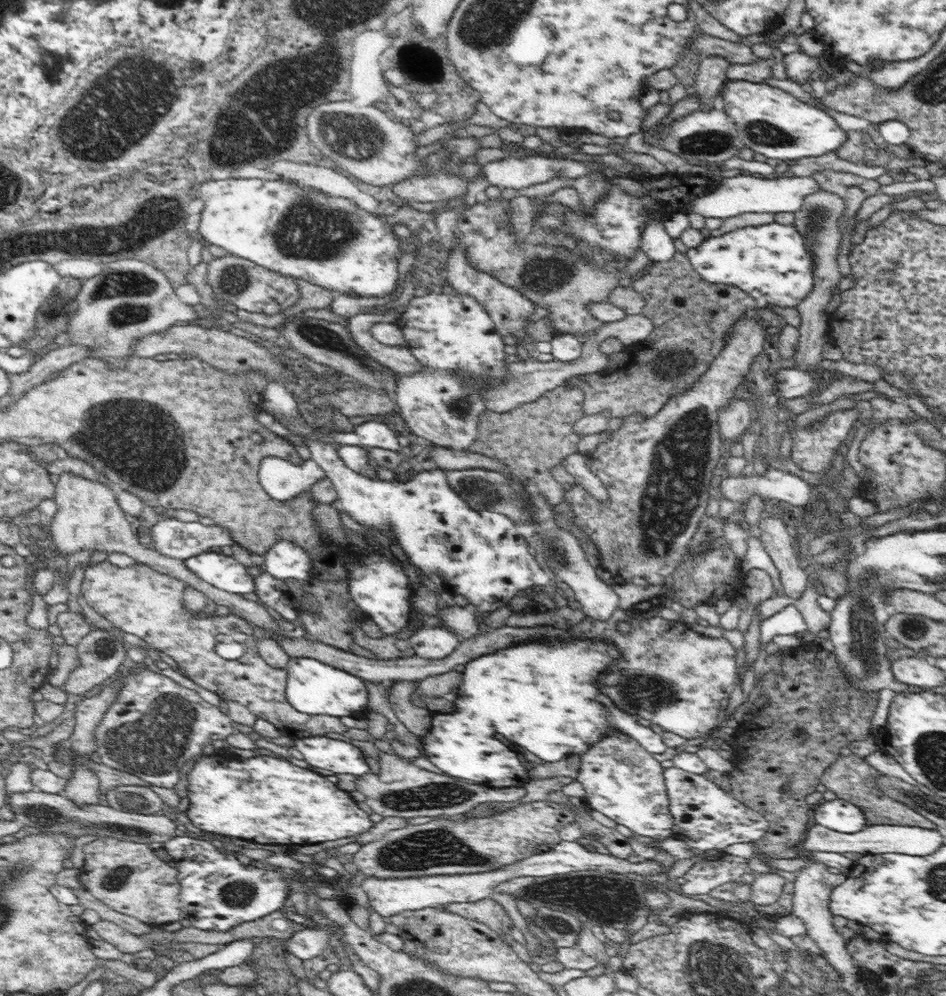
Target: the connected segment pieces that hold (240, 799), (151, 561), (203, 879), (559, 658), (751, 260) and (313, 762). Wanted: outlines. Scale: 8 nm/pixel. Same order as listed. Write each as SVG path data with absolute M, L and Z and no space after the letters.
M216 751L213 754L214 756L198 755L198 761L187 772L187 797L190 801L187 815L200 830L260 844L318 844L326 840L358 836L373 825L369 815L356 805L350 793L328 782L326 776L298 768L288 760L270 756L252 756L240 760L216 754Z
M62 473L55 485L54 500L57 504L57 512L48 521L52 541L61 554L74 554L74 552L80 552L80 550L127 554L135 562L146 564L160 573L184 581L188 587L204 593L208 600L214 602L214 604L228 606L229 609L236 610L240 617L270 631L273 637L285 638L277 620L268 613L262 603L258 604L258 602L248 600L242 595L216 588L212 583L206 582L197 574L194 574L185 565L185 561L164 556L156 550L149 550L146 546L142 546L134 530L132 519L127 517L120 508L117 498L108 485L67 473Z
M176 837L164 847L177 860L180 904L188 913L193 928L228 932L240 924L273 914L285 906L288 886L284 875L272 870L244 865L234 855L219 851L209 841L191 837Z
M568 638L522 642L471 660L462 672L462 685L454 691L459 691L459 695L453 699L458 708L453 713L429 715L429 731L421 740L425 756L448 776L472 780L476 784L486 784L487 787L506 788L513 784L523 785L527 780L527 770L518 758L518 751L512 750L510 744L518 744L520 748L524 748L524 752L528 752L532 760L548 764L562 760L569 754L581 756L607 732L622 731L652 754L666 752L666 744L662 742L661 735L654 733L650 727L640 725L636 716L614 708L615 704L606 708L598 702L600 690L598 684L592 680L596 680L596 676L600 678L599 674L609 669L619 656L619 650L601 638Z
M776 221L760 226L738 227L721 236L707 237L700 246L686 250L686 255L696 272L711 283L724 283L737 286L752 298L764 298L764 302L773 306L795 307L800 304L814 286L814 259L812 251L806 247L806 239L796 230L794 223L780 224Z
M304 736L295 738L295 744L296 750L304 754L304 760L312 768L330 770L334 774L353 774L356 777L370 770L360 748L344 737Z

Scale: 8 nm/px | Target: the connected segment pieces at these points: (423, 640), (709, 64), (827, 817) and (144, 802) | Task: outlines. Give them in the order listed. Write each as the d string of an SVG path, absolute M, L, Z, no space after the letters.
M424 627L406 636L416 655L438 660L446 658L461 642L461 638L444 627Z
M702 57L700 67L695 74L695 93L704 106L702 110L719 106L719 90L726 80L726 73L731 64L722 57Z
M838 797L830 801L822 800L812 809L815 824L830 830L855 833L860 832L866 826L866 817L860 807Z
M117 786L106 793L108 805L118 811L139 814L161 813L163 800L150 786Z

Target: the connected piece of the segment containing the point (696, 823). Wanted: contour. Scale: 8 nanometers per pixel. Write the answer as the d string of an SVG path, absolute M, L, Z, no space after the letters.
M665 768L664 780L669 800L669 811L673 816L672 832L687 845L700 851L718 848L724 850L735 842L755 842L768 830L764 815L746 806L731 793L706 779L704 775L686 772L680 768Z

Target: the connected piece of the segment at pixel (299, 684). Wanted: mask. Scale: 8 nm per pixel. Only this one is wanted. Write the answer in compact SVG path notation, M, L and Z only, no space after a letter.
M290 657L287 666L286 697L294 709L309 715L366 718L369 708L364 680L314 658Z

